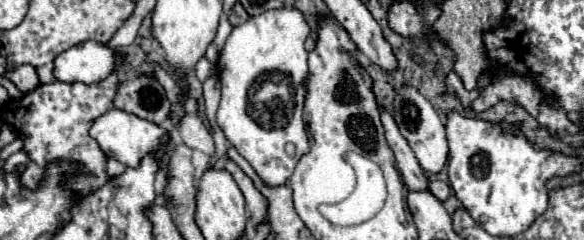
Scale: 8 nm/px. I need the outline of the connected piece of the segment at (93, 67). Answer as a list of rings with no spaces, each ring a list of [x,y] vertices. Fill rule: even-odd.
[[[85,41],[79,43],[67,51],[63,51],[55,59],[55,77],[63,83],[85,83],[93,85],[97,81],[107,79],[117,65],[121,65],[125,55],[117,53],[115,49],[97,43],[97,41]]]

